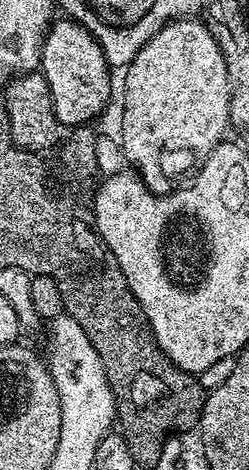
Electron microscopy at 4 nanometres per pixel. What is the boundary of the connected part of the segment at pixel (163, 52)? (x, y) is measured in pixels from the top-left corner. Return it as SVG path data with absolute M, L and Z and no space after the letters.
M165 25L144 43L144 47L140 47L134 57L136 63L125 66L120 119L123 155L134 164L131 165L133 172L159 195L171 192L176 183L187 176L180 169L188 157L170 157L162 153L158 157L154 145L194 145L201 163L227 136L230 124L229 91L224 91L224 81L228 81L224 63L212 59L202 61L202 67L184 67L182 59L178 59L178 35L166 33L170 33L170 28Z

